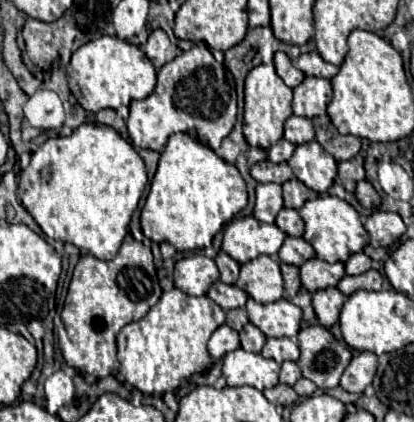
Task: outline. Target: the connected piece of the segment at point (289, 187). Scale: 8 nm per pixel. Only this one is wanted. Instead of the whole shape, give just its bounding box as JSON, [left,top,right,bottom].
[283,178,315,210]

